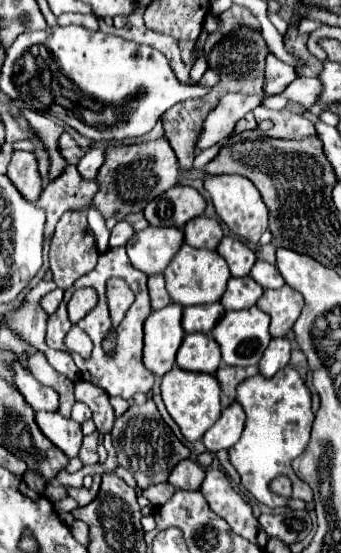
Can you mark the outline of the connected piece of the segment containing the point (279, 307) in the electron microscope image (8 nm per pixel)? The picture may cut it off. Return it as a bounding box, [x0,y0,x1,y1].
[257,286,303,338]

